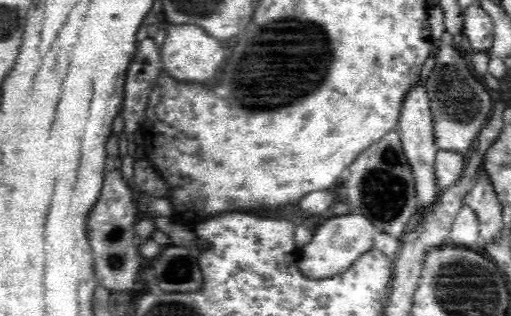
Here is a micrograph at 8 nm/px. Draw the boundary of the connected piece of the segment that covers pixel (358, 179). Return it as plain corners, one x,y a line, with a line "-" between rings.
397,128
387,130
373,140
368,148
364,148
364,152
360,152
356,160
348,166
348,174
344,175
341,182
341,199
348,204
350,213
362,213
379,232
401,236
410,216
420,208
416,177
403,152

